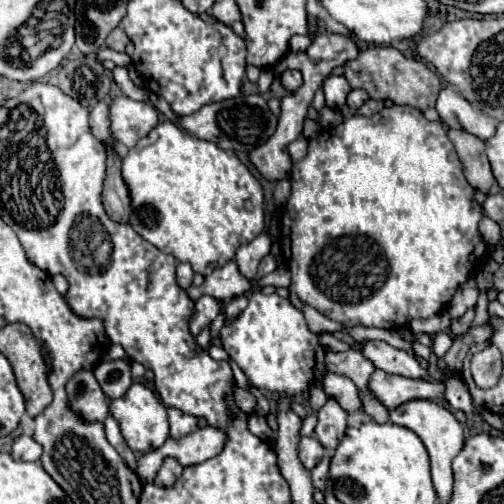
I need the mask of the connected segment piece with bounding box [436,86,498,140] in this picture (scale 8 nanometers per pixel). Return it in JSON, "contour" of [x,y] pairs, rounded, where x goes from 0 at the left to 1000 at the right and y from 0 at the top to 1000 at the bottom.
{"contour":[[[893,171],[873,179],[873,190],[865,198],[865,222],[889,254],[917,254],[921,262],[940,266],[952,278],[968,278],[984,262],[988,242],[976,238],[968,226],[937,214],[937,206],[929,206],[929,198],[921,198]]]}

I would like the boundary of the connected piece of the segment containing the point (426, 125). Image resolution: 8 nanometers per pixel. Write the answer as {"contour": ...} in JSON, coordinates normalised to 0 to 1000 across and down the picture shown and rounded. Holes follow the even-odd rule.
{"contour":[[[778,210],[758,214],[754,222],[738,230],[714,230],[702,226],[667,254],[651,254],[635,262],[623,278],[615,278],[607,313],[579,325],[575,365],[579,385],[560,417],[560,460],[556,460],[556,496],[563,508],[567,528],[575,532],[579,563],[575,575],[587,579],[587,587],[607,599],[611,607],[627,611],[635,623],[651,627],[655,635],[667,635],[683,643],[687,651],[702,647],[730,647],[730,651],[766,651],[786,655],[802,651],[821,631],[857,631],[869,623],[901,587],[905,571],[929,556],[929,544],[937,532],[952,532],[952,524],[964,516],[964,484],[952,472],[948,440],[960,429],[956,413],[937,397],[940,373],[925,361],[917,345],[917,325],[909,310],[881,310],[881,250],[877,242],[849,242],[829,214],[817,210]],[[929,460],[944,460],[944,476],[952,476],[952,512],[944,508],[944,476],[929,476]]]}

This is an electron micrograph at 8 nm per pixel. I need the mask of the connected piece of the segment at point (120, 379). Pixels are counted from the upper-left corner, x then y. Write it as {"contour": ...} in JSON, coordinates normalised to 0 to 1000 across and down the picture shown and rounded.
{"contour":[[[218,714],[218,718],[198,718],[187,730],[190,754],[206,782],[214,790],[238,790],[246,778],[262,766],[266,750],[258,742],[258,722],[250,714]]]}

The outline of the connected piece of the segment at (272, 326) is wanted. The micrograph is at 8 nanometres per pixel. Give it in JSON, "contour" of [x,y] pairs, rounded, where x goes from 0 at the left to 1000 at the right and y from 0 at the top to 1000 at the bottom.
{"contour":[[[504,575],[492,591],[492,607],[464,635],[444,639],[437,671],[452,706],[508,770],[552,782],[599,782],[615,762],[635,758],[647,738],[643,690],[631,683],[631,667],[611,655],[599,619],[552,583]]]}

